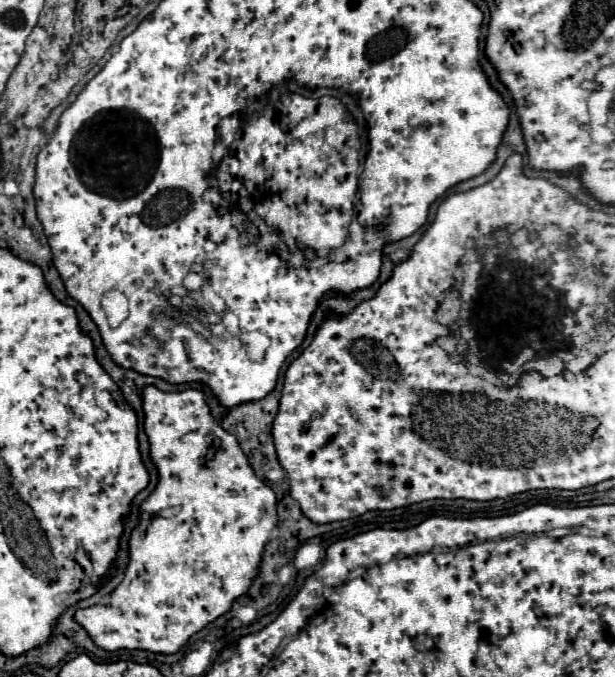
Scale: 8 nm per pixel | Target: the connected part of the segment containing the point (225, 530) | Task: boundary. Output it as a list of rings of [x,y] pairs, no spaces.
[[[147,385],[141,391],[141,401],[143,401],[143,413],[145,413],[145,433],[149,439],[149,455],[151,461],[155,463],[157,471],[159,471],[159,483],[153,489],[153,493],[141,503],[141,511],[149,513],[149,525],[145,533],[139,533],[135,528],[135,533],[131,533],[129,537],[129,563],[125,569],[125,577],[119,583],[119,587],[111,593],[109,605],[93,605],[87,609],[77,609],[75,613],[75,621],[89,633],[89,637],[93,639],[93,643],[105,651],[119,651],[119,649],[145,649],[145,651],[153,651],[153,653],[163,653],[163,655],[171,655],[177,653],[191,635],[195,635],[197,631],[201,631],[205,625],[209,625],[211,621],[215,621],[217,617],[221,617],[223,613],[227,613],[233,605],[235,599],[239,599],[241,595],[245,595],[253,583],[253,579],[259,575],[259,563],[261,563],[261,555],[263,549],[271,537],[273,527],[277,525],[277,499],[275,493],[269,485],[265,485],[263,479],[259,479],[247,459],[247,455],[243,453],[243,449],[239,447],[237,439],[225,431],[211,415],[209,405],[205,401],[203,391],[199,389],[185,389],[185,391],[161,391],[155,385]]]

